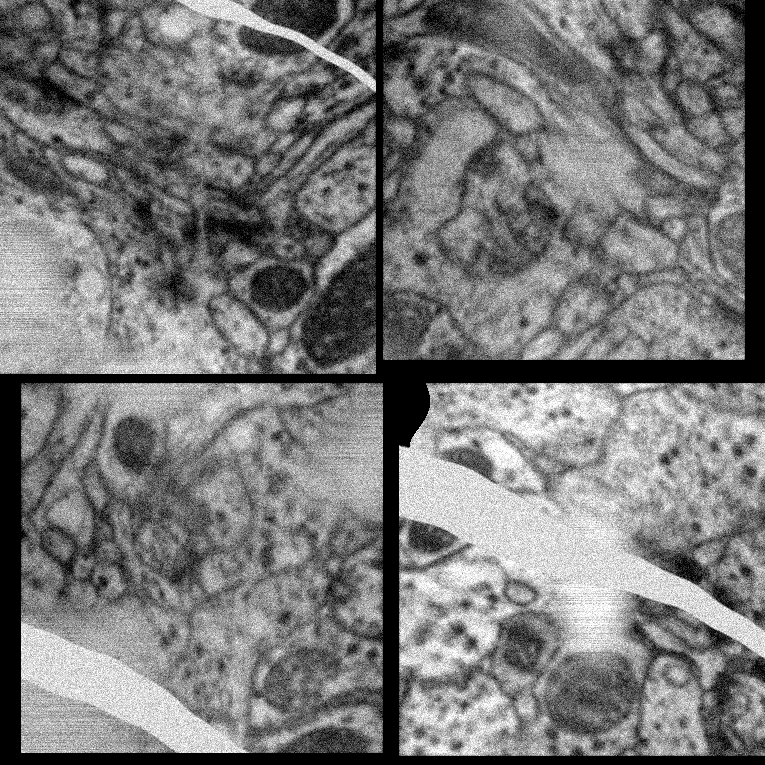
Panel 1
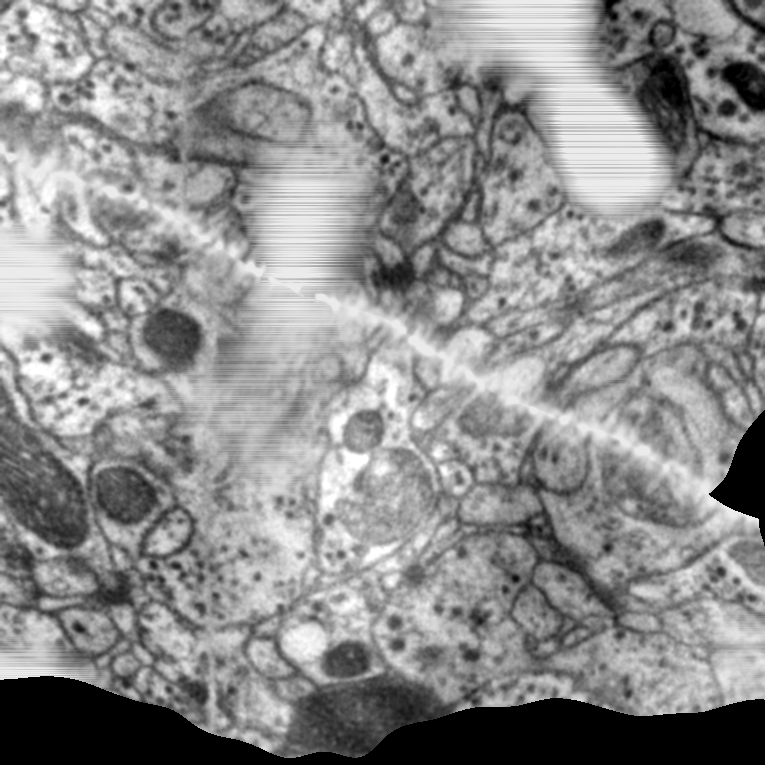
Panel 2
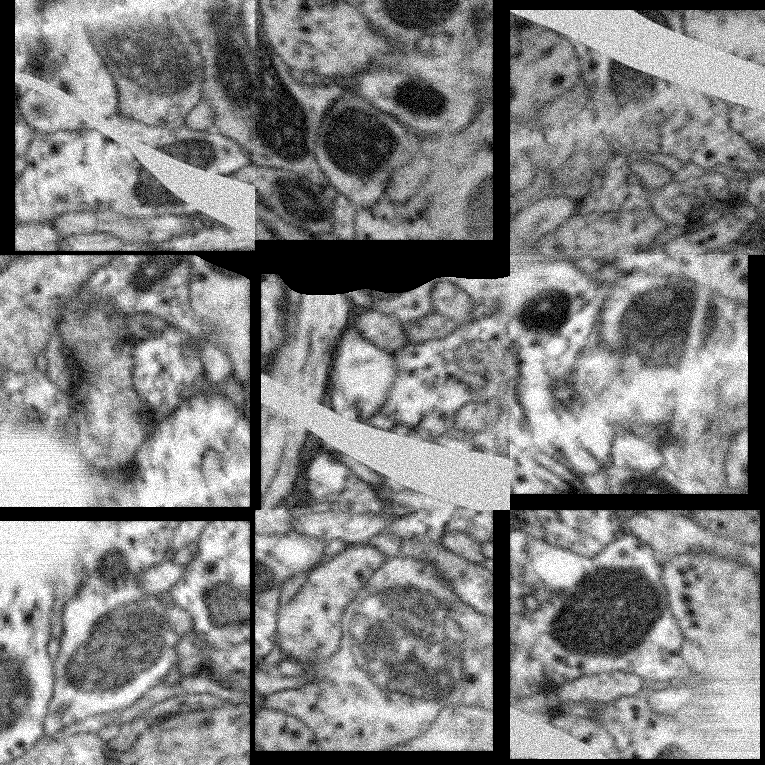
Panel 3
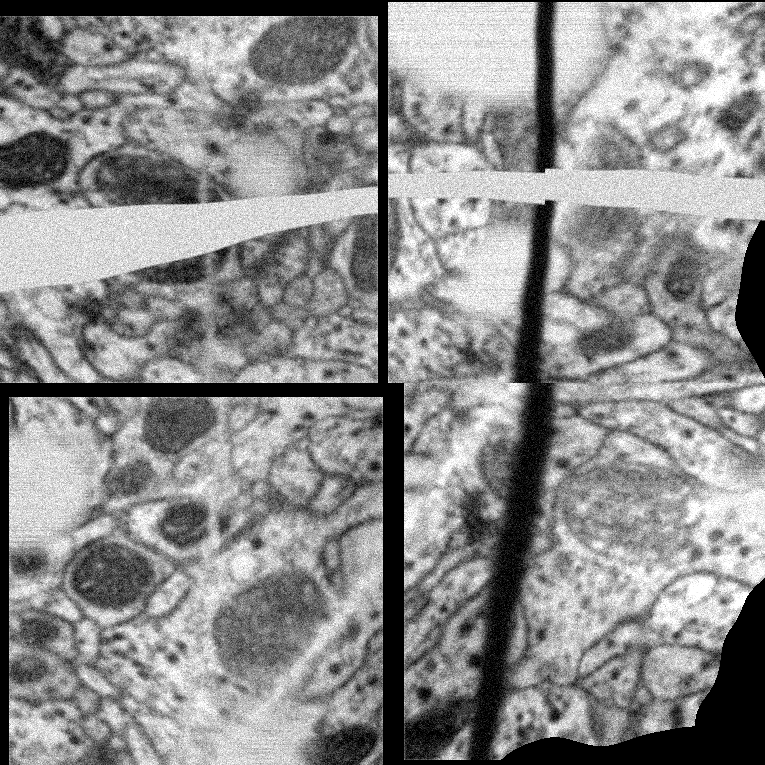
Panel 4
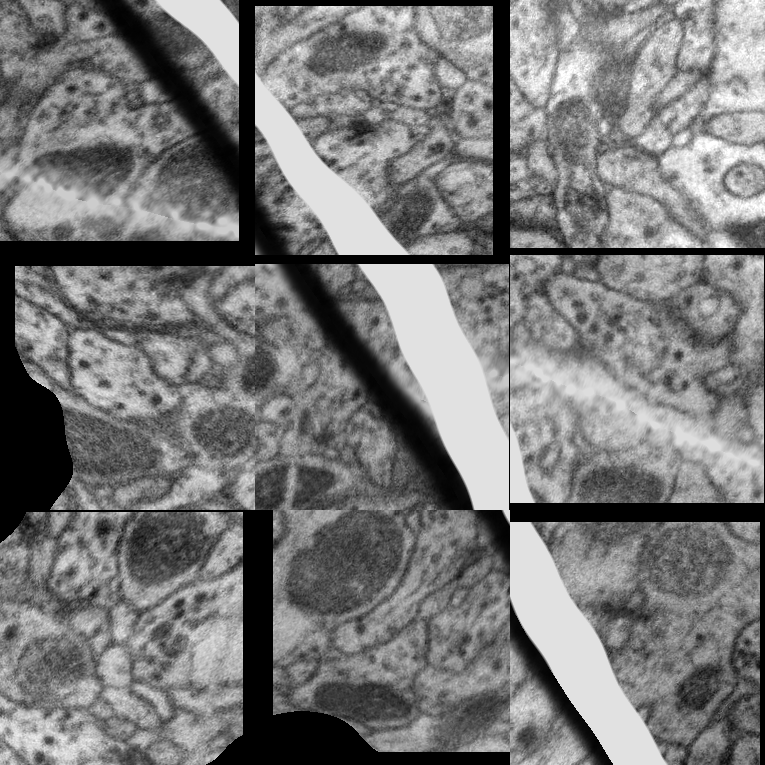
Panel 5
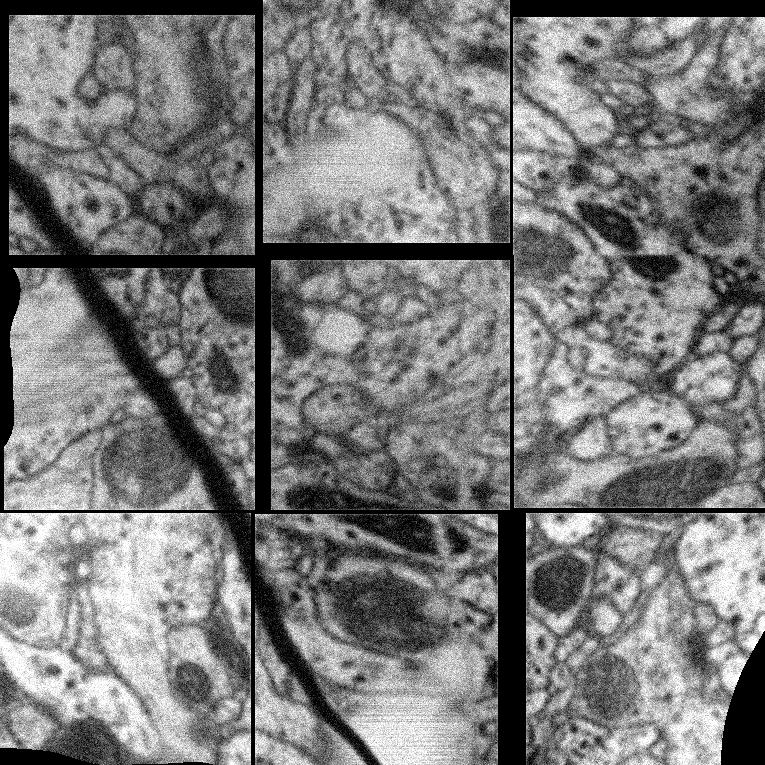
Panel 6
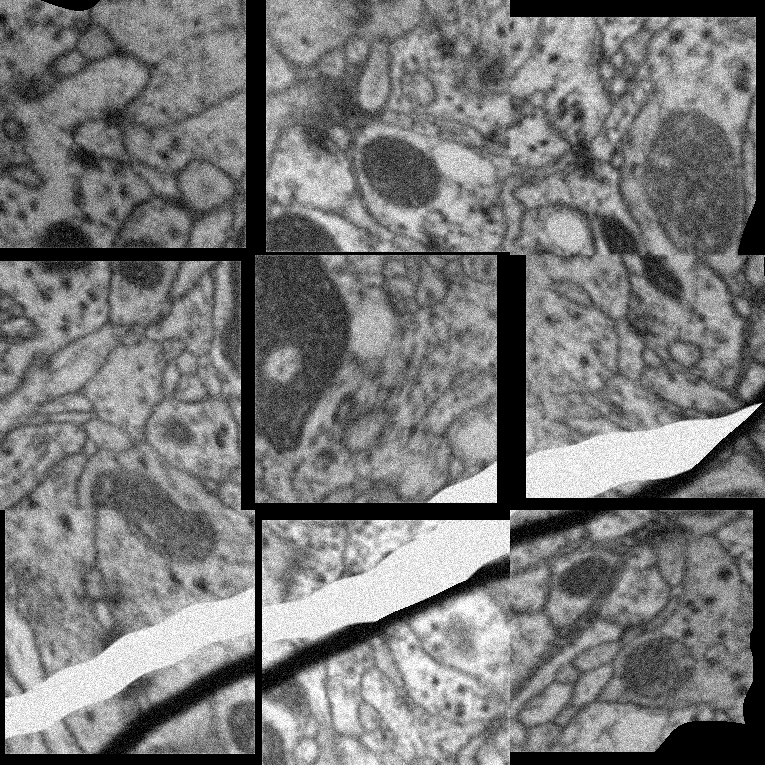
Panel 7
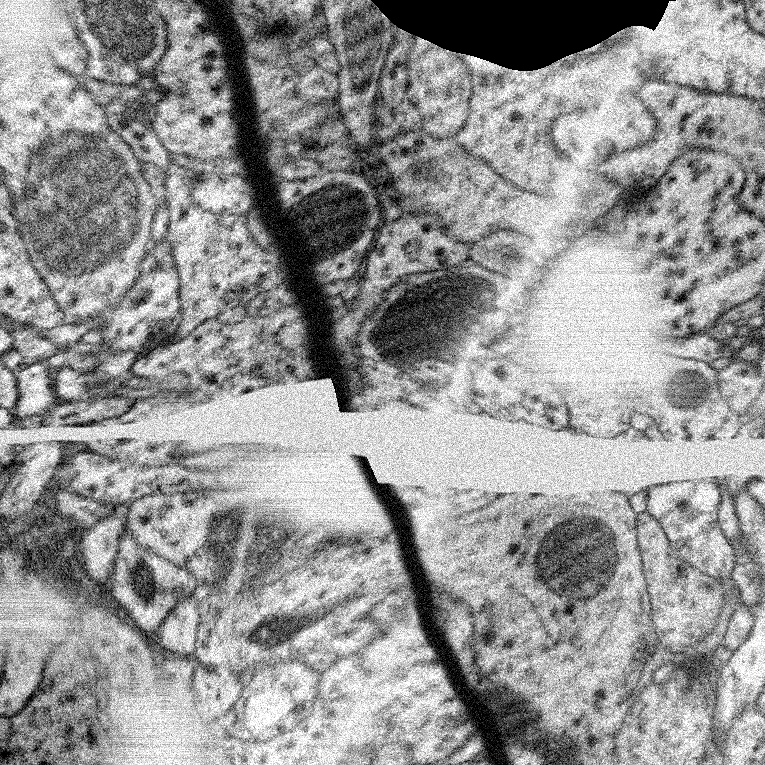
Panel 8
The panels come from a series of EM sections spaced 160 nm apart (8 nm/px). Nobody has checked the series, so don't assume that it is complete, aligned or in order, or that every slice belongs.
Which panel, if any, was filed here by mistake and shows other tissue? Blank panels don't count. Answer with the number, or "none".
none

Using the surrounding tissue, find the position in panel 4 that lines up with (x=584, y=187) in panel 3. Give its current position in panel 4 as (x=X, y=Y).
(x=319, y=328)

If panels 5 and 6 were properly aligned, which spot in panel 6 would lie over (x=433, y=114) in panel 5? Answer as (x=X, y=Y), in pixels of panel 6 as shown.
(x=305, y=99)

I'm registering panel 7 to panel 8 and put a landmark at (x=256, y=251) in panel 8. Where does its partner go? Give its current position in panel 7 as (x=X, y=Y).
(x=522, y=241)

